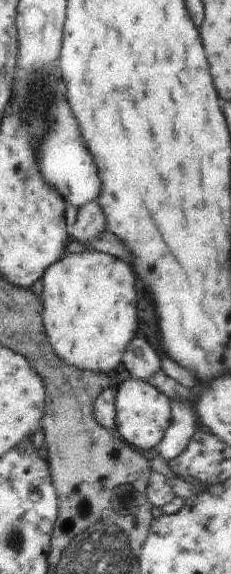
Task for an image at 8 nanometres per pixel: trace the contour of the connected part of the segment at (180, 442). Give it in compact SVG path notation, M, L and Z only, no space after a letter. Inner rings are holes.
M171 399L172 410L171 422L166 430L166 436L159 442L157 450L159 455L170 461L179 456L191 440L193 433L197 430L194 402L187 399Z

